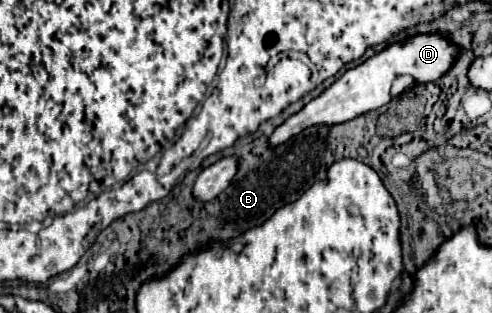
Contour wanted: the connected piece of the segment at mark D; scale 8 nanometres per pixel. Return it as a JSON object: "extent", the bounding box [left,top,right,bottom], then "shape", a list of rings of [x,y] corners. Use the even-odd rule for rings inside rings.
{"extent":[270,32,460,146],"shape":[[[430,32],[430,34],[416,34],[406,38],[404,42],[394,42],[386,46],[382,52],[374,54],[372,58],[364,60],[362,64],[346,70],[330,88],[326,88],[318,98],[308,102],[298,114],[290,116],[282,126],[274,130],[270,136],[270,144],[278,146],[288,142],[292,136],[300,134],[308,126],[316,124],[340,124],[352,118],[358,118],[360,114],[366,114],[370,110],[382,108],[392,100],[390,86],[396,74],[410,74],[418,82],[436,82],[440,80],[456,62],[460,56],[458,44],[452,40],[446,32]]]}

